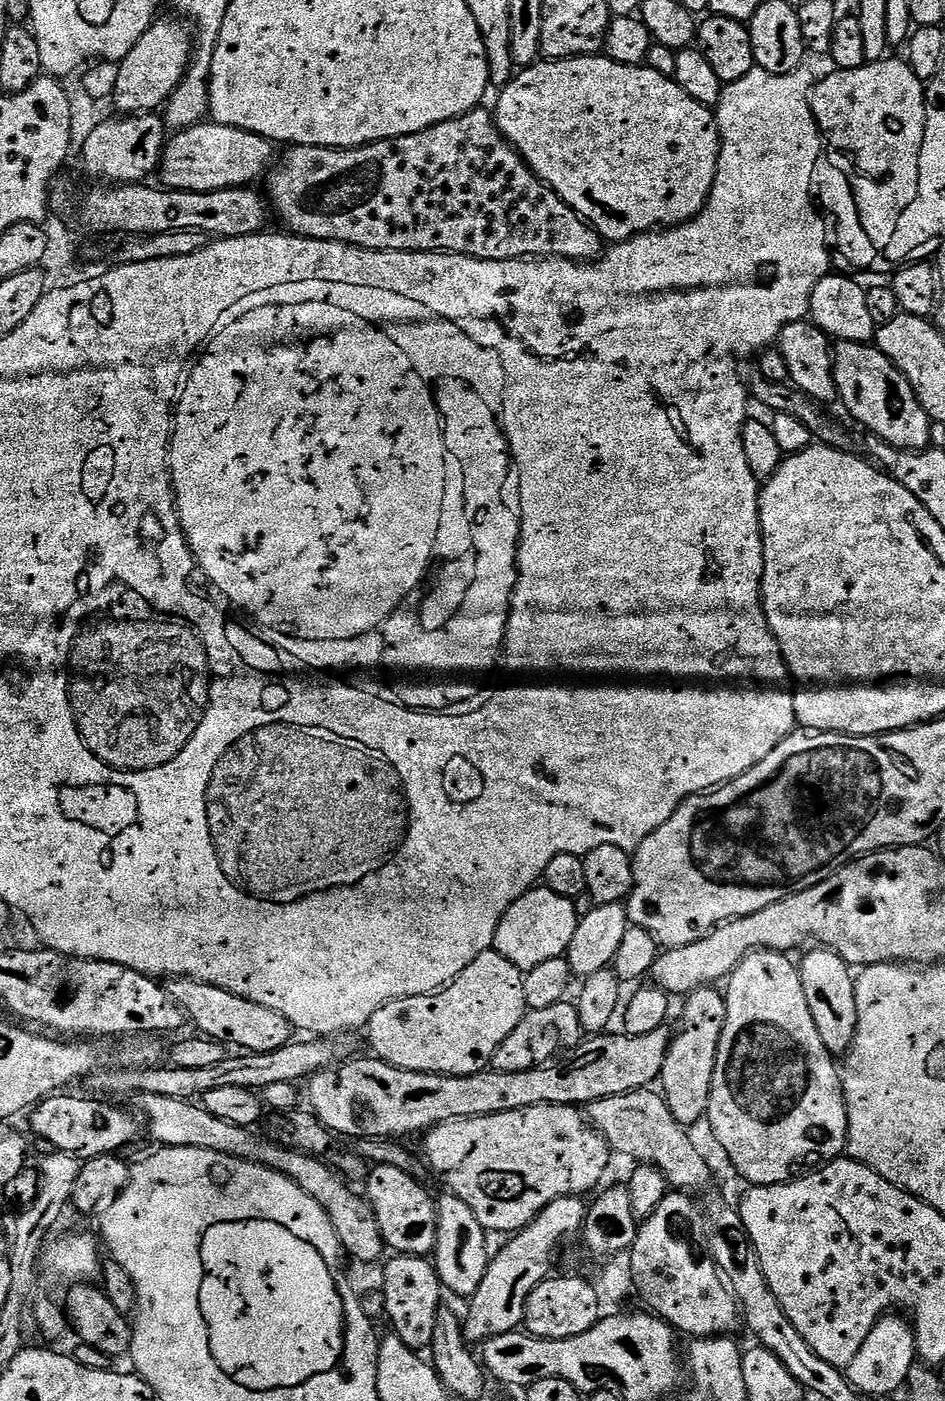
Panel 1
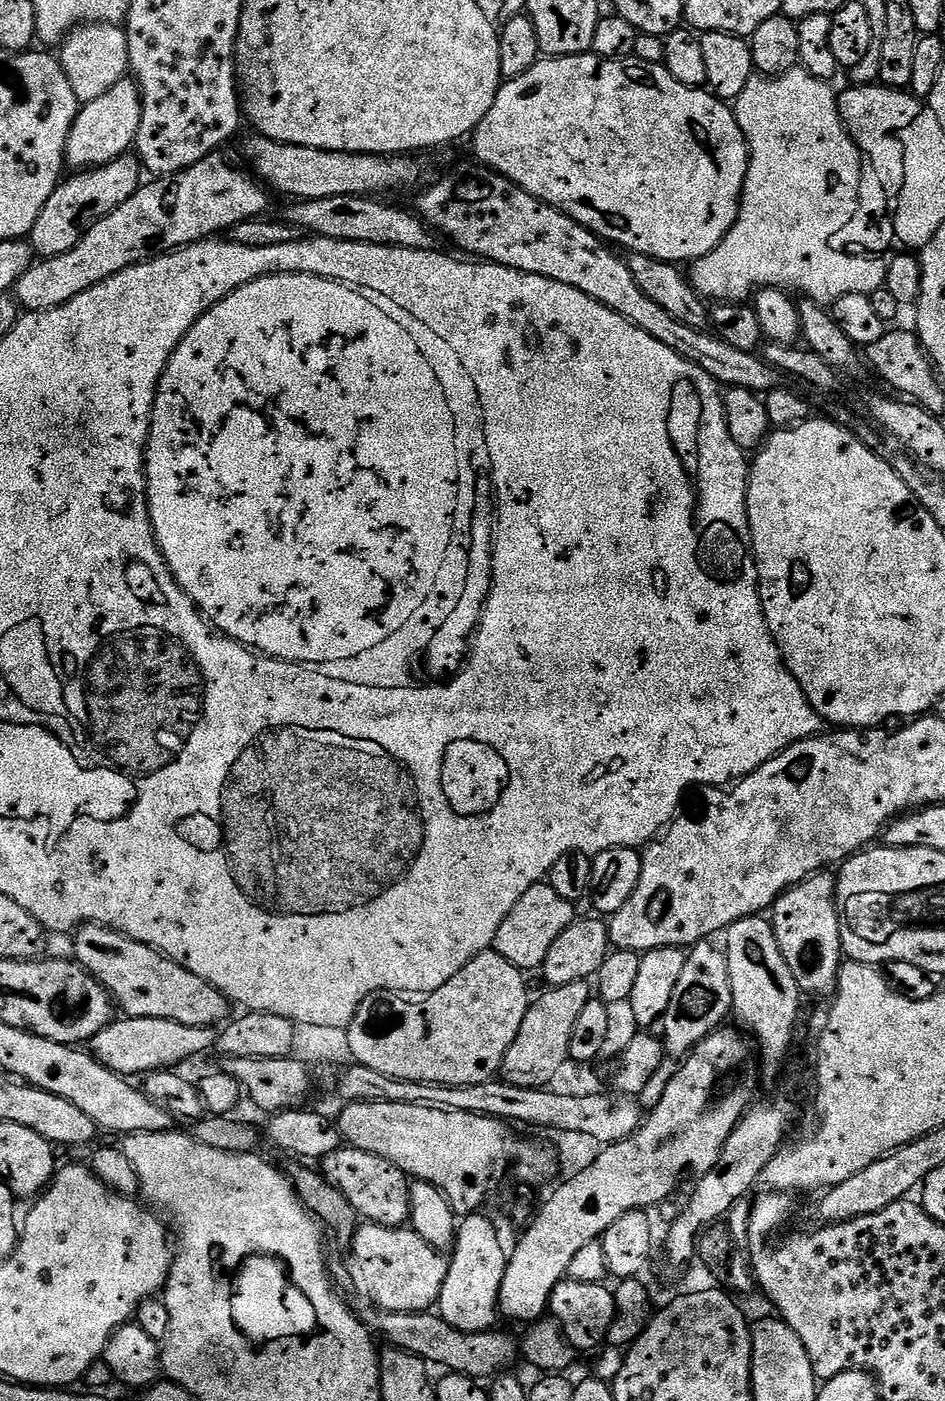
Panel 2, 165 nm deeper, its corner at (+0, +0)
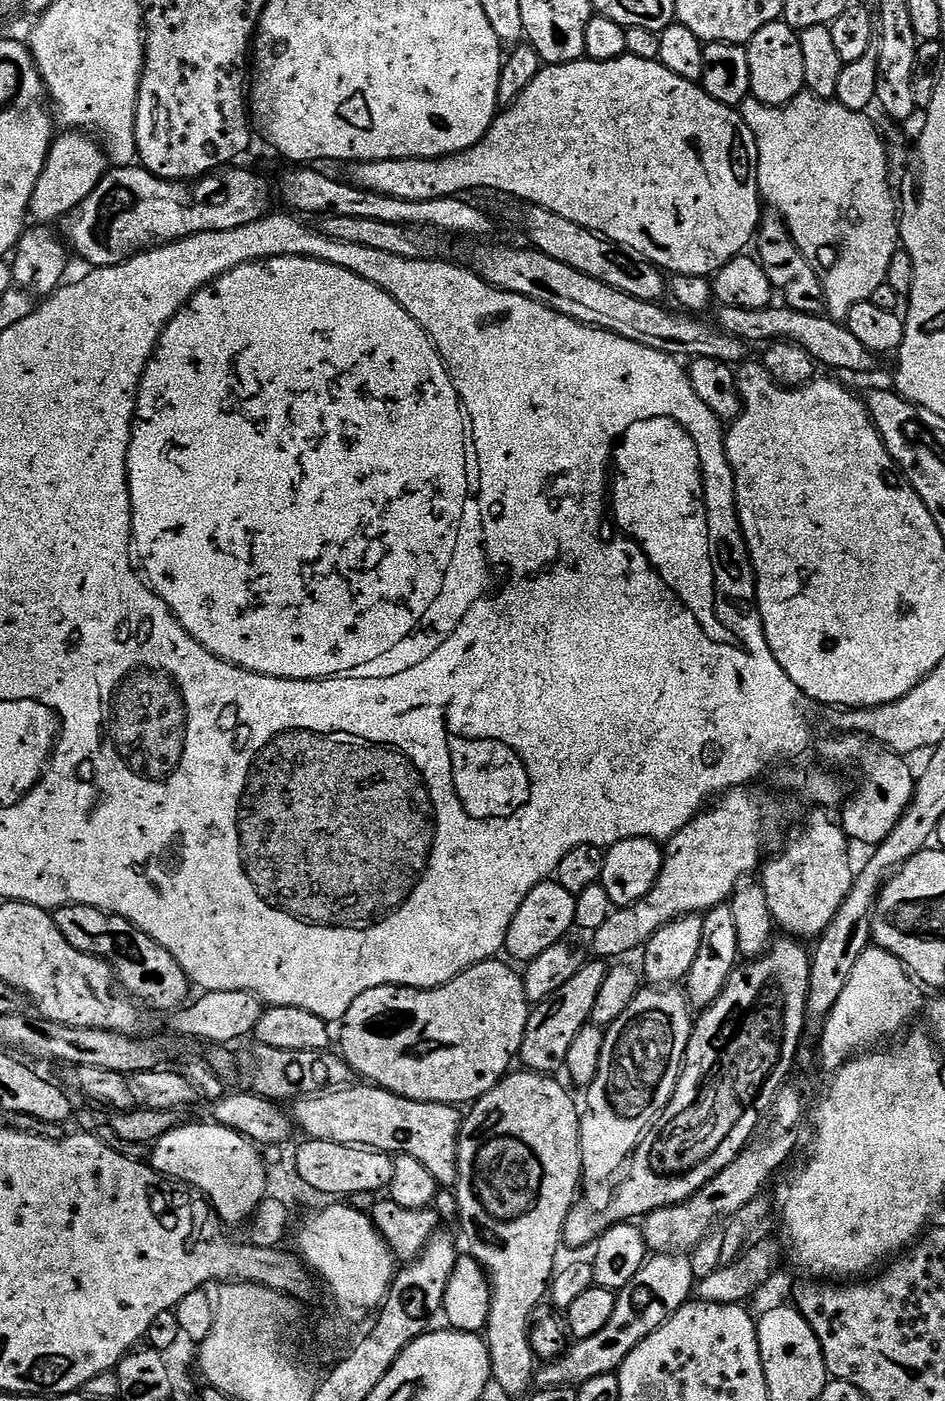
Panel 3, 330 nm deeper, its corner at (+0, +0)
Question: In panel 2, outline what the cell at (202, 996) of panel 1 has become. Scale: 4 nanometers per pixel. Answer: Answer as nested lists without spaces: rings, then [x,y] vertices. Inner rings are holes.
[[[81,924],[75,929],[75,936],[76,963],[81,964],[108,991],[115,1007],[119,1011],[121,1008],[125,1017],[166,1018],[170,1022],[182,1022],[182,1026],[199,1028],[220,1026],[229,1019],[228,997],[158,950],[131,940],[104,924]]]

